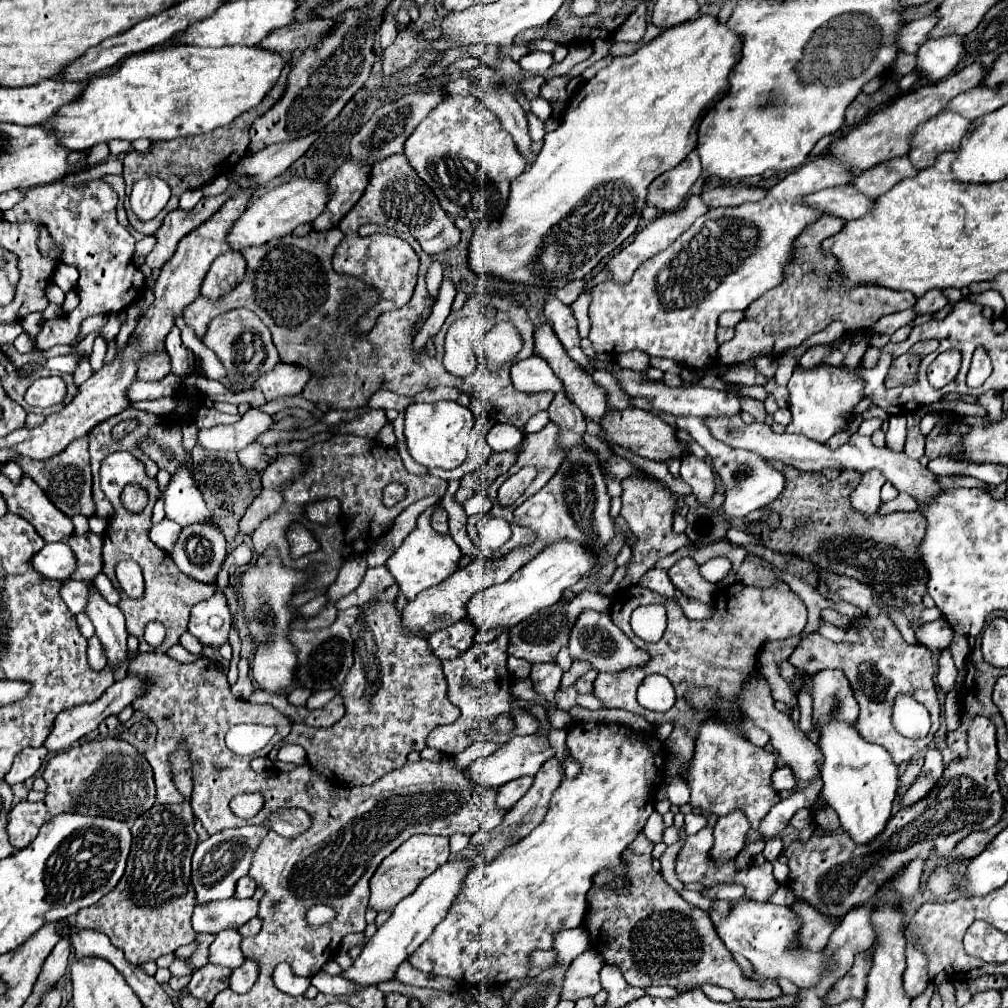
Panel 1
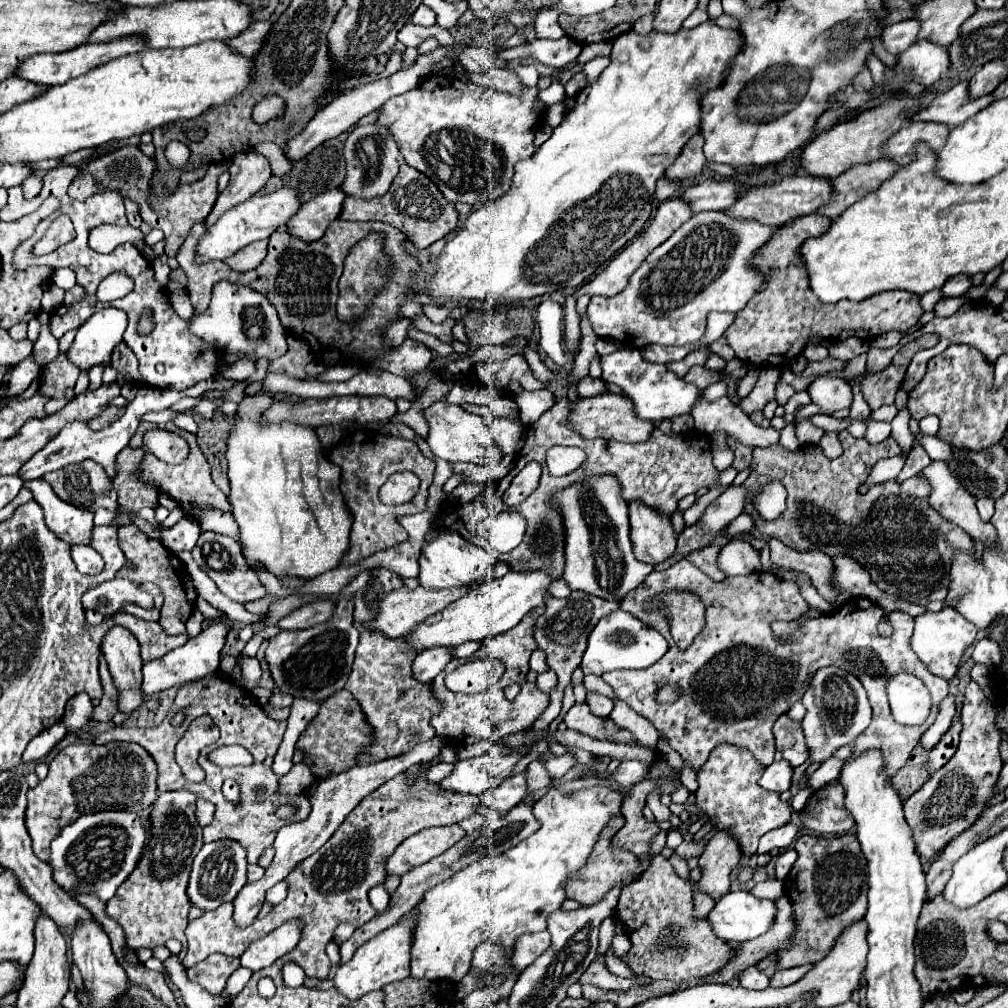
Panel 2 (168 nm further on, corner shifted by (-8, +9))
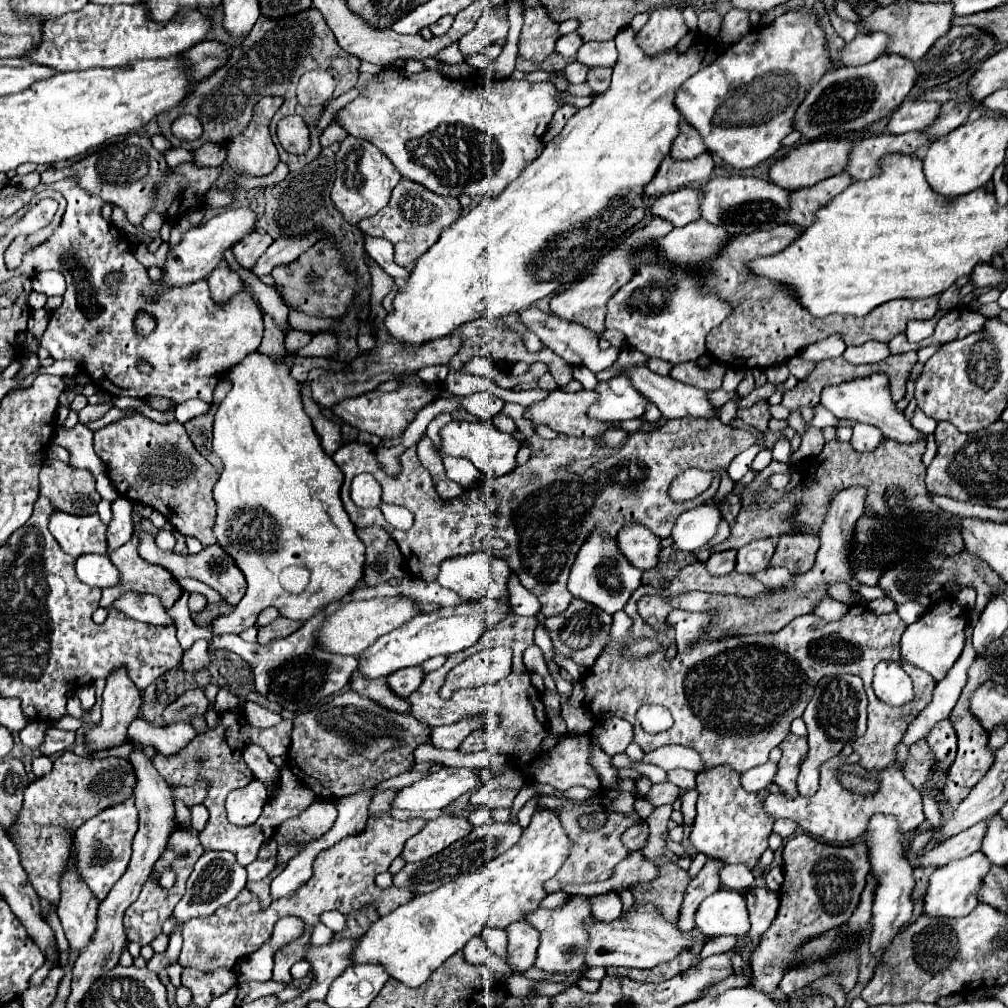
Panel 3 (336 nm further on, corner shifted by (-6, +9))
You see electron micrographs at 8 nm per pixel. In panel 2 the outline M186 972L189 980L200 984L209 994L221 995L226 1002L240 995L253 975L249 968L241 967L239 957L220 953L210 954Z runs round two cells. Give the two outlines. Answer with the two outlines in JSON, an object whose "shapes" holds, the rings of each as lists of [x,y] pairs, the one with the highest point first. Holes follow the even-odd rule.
{"shapes":[[[[215,953],[192,965],[186,972],[189,980],[200,984],[209,994],[221,995],[228,978],[238,967],[241,967],[239,957]]],[[[238,967],[238,969],[230,975],[230,978],[228,978],[221,997],[223,997],[226,1002],[231,1002],[235,996],[240,995],[240,991],[244,989],[244,986],[250,981],[252,975],[253,972],[251,972],[249,968]]]]}

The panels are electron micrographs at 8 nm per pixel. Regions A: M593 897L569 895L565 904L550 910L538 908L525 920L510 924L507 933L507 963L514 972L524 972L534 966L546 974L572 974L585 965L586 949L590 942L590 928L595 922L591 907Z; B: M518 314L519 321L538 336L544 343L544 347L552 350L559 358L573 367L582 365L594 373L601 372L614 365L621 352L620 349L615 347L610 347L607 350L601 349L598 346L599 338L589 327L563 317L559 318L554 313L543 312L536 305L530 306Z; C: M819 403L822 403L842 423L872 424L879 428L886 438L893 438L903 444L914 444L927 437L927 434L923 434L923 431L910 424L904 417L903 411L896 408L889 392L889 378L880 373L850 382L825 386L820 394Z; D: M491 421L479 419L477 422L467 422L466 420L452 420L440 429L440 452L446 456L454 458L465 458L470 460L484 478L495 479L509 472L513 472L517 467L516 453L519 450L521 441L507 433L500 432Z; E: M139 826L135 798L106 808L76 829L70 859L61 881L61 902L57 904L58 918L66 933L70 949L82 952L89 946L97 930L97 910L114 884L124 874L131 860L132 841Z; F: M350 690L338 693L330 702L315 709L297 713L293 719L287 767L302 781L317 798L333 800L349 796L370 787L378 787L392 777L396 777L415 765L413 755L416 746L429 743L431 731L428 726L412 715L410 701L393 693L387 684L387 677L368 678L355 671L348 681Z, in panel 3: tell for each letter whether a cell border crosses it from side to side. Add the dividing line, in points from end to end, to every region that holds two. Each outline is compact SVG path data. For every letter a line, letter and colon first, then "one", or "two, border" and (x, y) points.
A: two, border (525, 920), (539, 934), (539, 943), (534, 954), (533, 965)
B: one
C: one
D: one
E: two, border (72, 847), (74, 856), (71, 863), (74, 871), (99, 901)
F: two, border (350, 690), (372, 699), (388, 710), (410, 713)

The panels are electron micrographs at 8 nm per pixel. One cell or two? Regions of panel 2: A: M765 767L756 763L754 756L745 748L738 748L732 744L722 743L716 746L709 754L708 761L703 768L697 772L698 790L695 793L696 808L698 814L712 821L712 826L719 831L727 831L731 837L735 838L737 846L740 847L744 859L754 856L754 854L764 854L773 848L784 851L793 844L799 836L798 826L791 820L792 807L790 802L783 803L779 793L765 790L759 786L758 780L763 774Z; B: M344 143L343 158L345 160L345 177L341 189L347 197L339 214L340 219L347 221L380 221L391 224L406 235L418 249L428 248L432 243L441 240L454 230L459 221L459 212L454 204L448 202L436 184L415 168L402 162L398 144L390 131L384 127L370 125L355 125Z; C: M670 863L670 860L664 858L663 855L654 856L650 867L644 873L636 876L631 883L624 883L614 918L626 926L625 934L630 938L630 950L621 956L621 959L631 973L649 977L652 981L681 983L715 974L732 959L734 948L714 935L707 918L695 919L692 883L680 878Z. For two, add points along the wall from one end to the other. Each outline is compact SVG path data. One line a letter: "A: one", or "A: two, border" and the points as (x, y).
A: two, border (790, 821), (767, 831), (758, 841), (757, 852)
B: two, border (402, 162), (395, 178), (382, 195), (371, 199), (347, 197)
C: one

